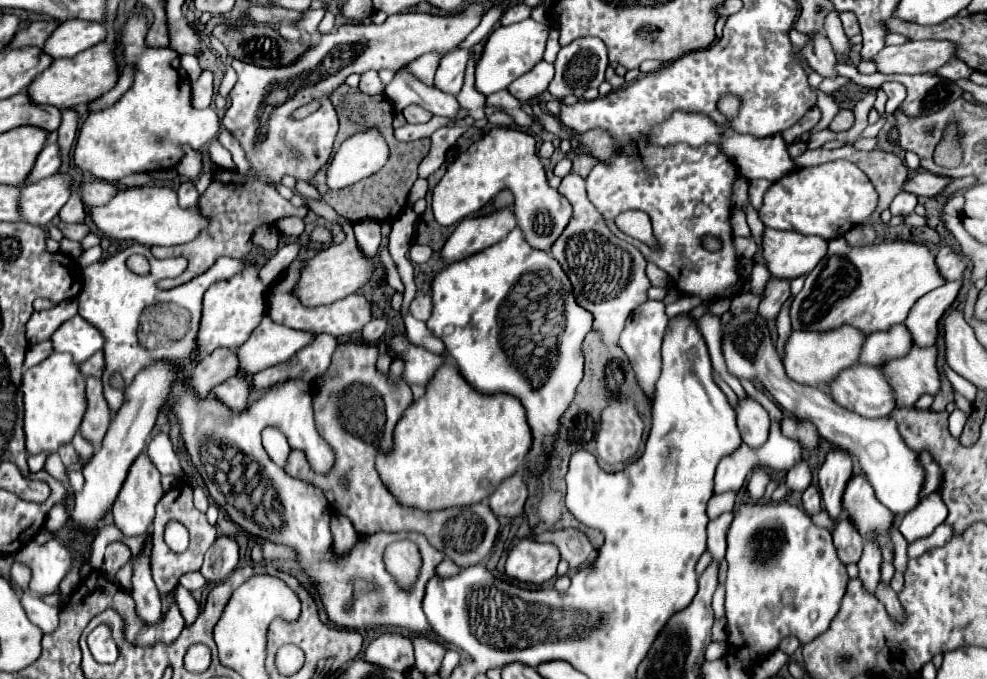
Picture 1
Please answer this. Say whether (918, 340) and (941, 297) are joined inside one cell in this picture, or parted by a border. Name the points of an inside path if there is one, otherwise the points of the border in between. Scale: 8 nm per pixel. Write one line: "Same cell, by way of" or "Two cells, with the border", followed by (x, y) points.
Same cell, by way of (925, 321)

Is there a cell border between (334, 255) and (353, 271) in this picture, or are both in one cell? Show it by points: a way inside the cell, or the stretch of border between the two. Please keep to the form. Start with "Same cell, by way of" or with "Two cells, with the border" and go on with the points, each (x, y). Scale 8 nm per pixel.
Same cell, by way of (344, 266)

